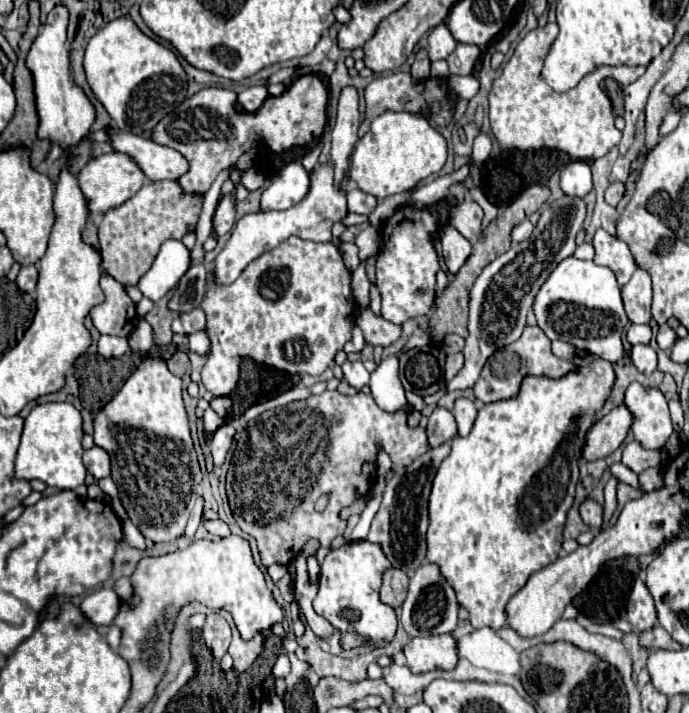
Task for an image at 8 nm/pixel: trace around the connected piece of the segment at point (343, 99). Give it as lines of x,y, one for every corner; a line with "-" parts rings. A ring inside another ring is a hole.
345,86
337,102
337,124
333,128
331,160
335,166
335,182
341,182
345,170
349,168
349,156
357,142
359,128
359,92
355,86

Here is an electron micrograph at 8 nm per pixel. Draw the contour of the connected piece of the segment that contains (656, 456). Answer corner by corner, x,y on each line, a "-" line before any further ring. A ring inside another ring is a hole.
631,442
625,446
623,450
623,460
621,460
627,468
631,468
635,474
647,470
647,468
655,468
661,464
661,452
655,450
647,450
643,448
639,442

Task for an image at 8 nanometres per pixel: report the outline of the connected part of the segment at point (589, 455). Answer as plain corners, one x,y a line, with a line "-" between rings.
625,406
611,410
595,426
591,426
591,432
587,432
587,440
583,446
583,458
587,462
605,458
625,440
629,428
631,428
629,410

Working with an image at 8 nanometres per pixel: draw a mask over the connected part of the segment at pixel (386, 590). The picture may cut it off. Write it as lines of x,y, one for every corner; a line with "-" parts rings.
387,570
383,576
383,586
381,586
381,600
383,604
391,605
393,608
401,606
407,594
407,584
409,578
403,570

